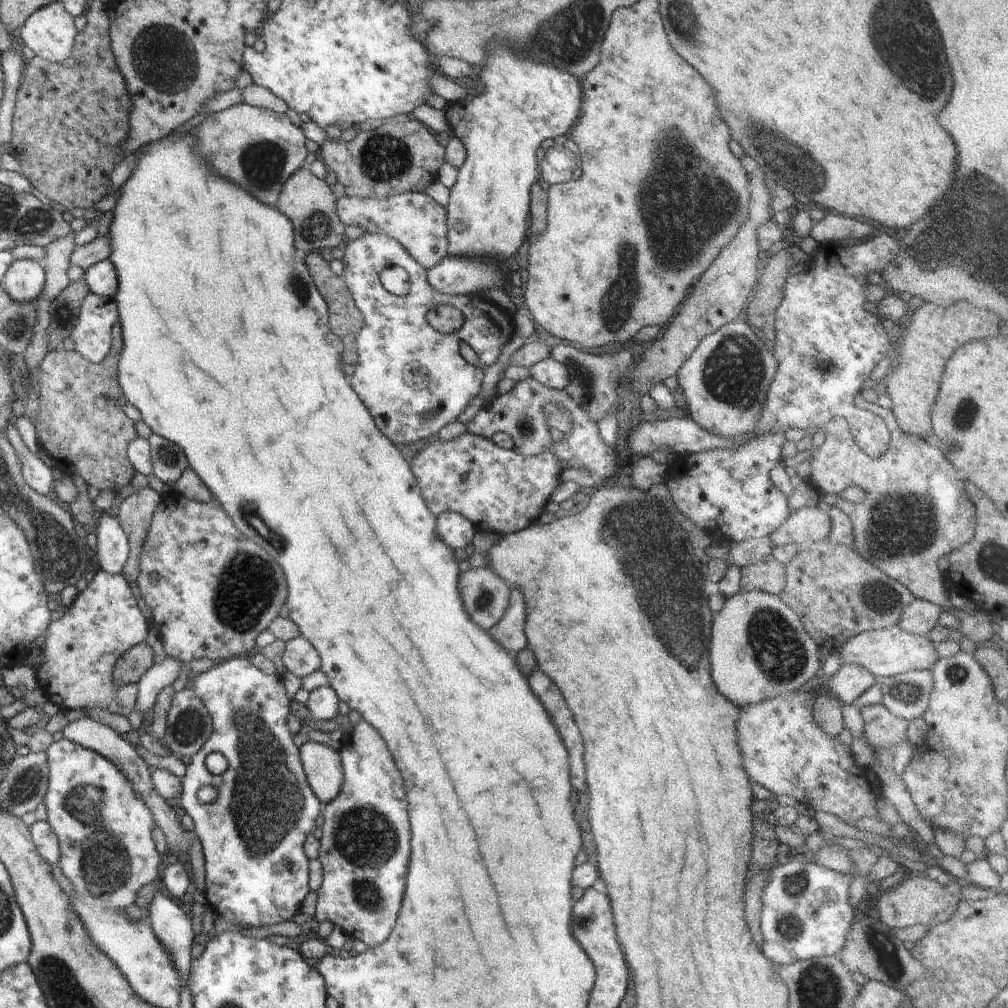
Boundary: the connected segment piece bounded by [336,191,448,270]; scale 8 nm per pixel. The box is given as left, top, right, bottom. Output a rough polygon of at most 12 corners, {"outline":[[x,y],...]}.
{"outline":[[422,192],[346,195],[338,218],[398,241],[424,269],[448,250],[447,210]]}

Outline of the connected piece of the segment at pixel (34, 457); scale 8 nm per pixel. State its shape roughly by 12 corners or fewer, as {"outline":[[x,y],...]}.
{"outline":[[15,425],[6,434],[24,479],[44,496],[52,495],[52,468],[26,447]]}

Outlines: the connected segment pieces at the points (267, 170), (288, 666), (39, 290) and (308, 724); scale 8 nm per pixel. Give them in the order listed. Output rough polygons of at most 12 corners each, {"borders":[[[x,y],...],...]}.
{"borders":[[[237,103],[192,130],[214,172],[275,206],[306,165],[286,113]],[[302,636],[285,644],[286,672],[300,680],[321,668],[318,651]],[[16,259],[1,285],[19,303],[44,292],[43,264]],[[330,686],[309,693],[303,734],[339,715],[339,698]]]}

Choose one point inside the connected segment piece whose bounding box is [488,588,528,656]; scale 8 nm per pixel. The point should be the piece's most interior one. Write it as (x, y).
(509, 632)

